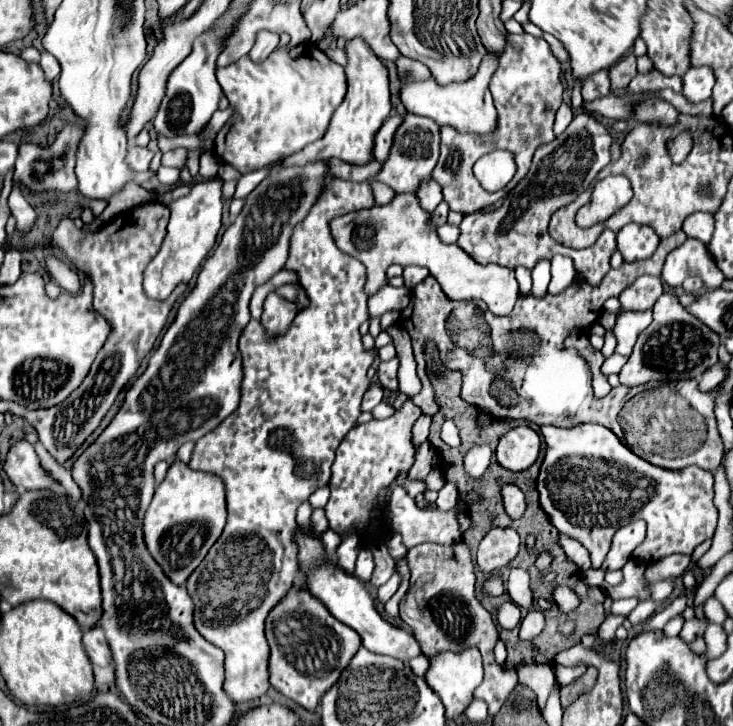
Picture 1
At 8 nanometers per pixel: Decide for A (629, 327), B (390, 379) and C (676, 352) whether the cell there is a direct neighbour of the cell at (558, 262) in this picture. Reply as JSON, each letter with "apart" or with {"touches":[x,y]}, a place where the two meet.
{"A":"apart","B":"apart","C":"apart"}

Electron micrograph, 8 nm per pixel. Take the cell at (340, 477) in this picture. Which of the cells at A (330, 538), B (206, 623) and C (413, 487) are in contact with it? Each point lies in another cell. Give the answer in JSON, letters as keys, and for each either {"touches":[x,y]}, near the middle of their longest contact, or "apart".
{"A":{"touches":[336,531]},"B":{"touches":[335,455]},"C":{"touches":[397,475]}}

